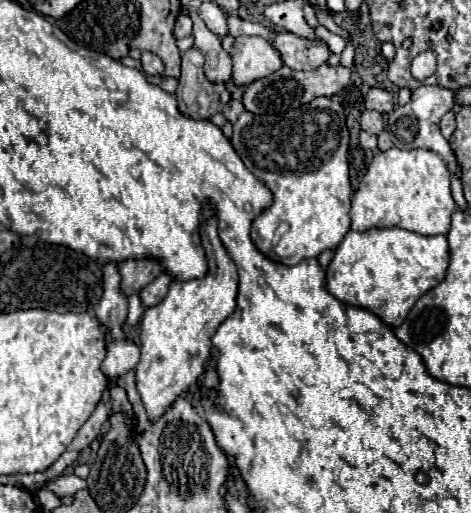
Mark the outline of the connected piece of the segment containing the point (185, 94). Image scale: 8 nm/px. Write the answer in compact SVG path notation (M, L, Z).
M190 48L182 54L182 76L176 98L182 114L208 120L216 112L222 112L230 100L230 92L224 84L210 84L206 76L202 76L202 52Z

